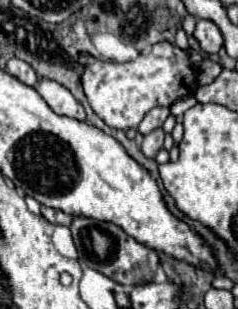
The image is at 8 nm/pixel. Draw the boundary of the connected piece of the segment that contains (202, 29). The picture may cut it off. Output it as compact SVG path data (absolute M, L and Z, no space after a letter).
M198 20L196 30L194 30L194 36L198 38L200 48L202 48L204 52L208 52L208 54L218 52L218 50L222 48L220 28L218 28L212 20Z

